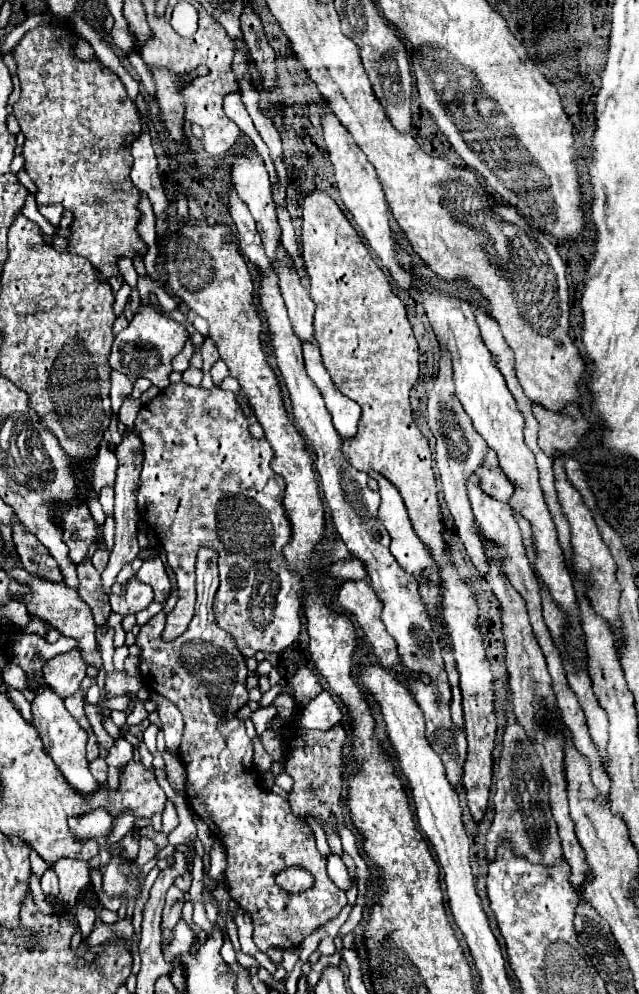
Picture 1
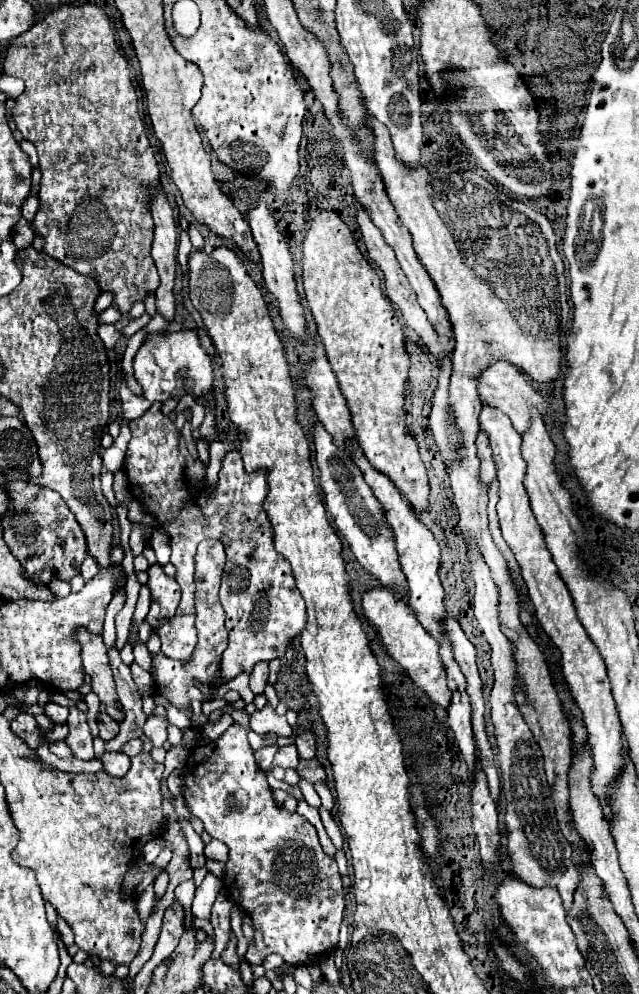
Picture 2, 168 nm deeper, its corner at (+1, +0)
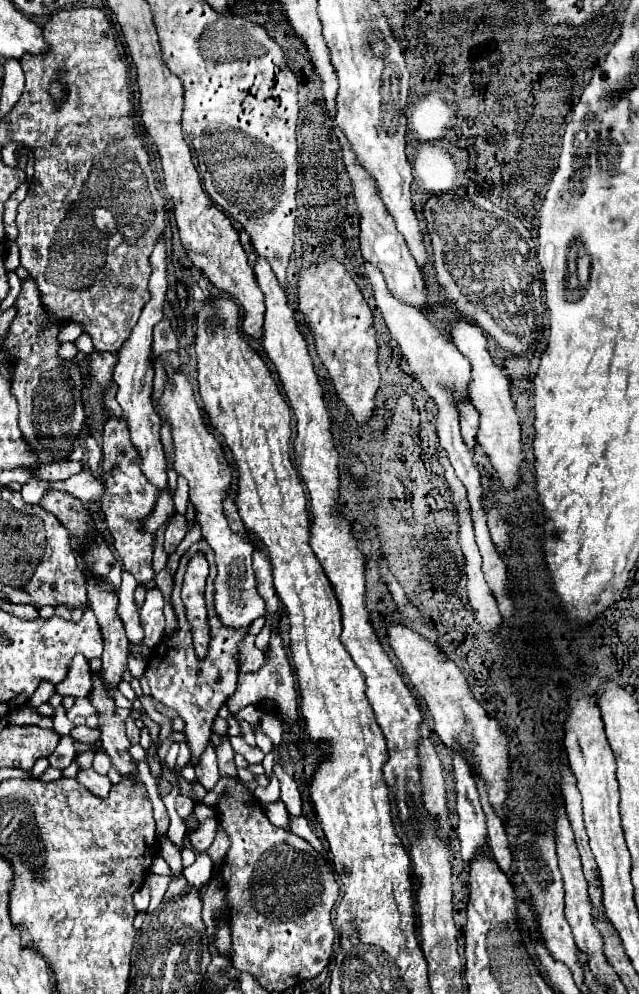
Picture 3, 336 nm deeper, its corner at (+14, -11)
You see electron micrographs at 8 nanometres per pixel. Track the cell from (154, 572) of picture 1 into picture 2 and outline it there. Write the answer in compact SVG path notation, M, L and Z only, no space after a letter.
M148 582L150 588L150 612L146 616L146 622L152 628L158 628L164 624L170 616L174 616L178 602L180 602L180 588L176 582Z

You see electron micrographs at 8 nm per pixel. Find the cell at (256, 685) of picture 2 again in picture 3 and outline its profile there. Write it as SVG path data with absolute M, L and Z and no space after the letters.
M271 631L271 639L269 639L269 651L265 653L265 663L259 671L255 673L239 673L239 681L237 681L237 689L235 693L225 701L227 709L231 713L237 713L239 709L247 707L247 705L261 705L265 699L272 699L274 702L274 708L283 717L283 723L287 723L291 729L289 729L289 737L287 741L303 741L303 733L299 729L299 713L297 713L297 689L295 689L295 677L293 677L293 671L291 671L291 665L289 665L289 659L285 655L285 649L283 649L283 639L279 635L279 631Z

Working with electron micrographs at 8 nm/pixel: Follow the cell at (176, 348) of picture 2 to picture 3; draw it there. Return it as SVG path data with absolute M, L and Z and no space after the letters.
M175 373L175 381L165 385L165 393L159 399L157 411L159 411L161 417L165 417L171 423L173 443L175 443L175 465L173 467L175 467L177 475L185 477L187 483L189 483L189 501L195 507L195 519L201 525L201 537L209 543L209 547L215 553L215 565L217 565L217 577L215 577L215 583L213 583L215 585L215 593L213 593L215 613L221 619L221 623L225 623L225 627L249 627L257 617L265 617L265 601L261 601L261 597L257 595L257 579L255 579L255 571L253 571L255 545L245 535L231 531L231 527L227 523L227 517L225 517L225 511L223 511L223 501L225 501L225 497L227 497L227 493L231 489L231 481L233 481L231 465L229 465L229 461L225 457L223 447L219 445L215 435L211 433L211 429L207 427L205 417L197 407L193 389L191 389L185 375Z

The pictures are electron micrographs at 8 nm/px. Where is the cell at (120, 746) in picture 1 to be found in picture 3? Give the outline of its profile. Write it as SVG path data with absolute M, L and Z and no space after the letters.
M85 769L85 771L79 771L77 777L75 777L85 789L89 789L93 795L105 799L109 795L109 789L111 789L111 781L107 775L99 775L95 773L93 769Z

